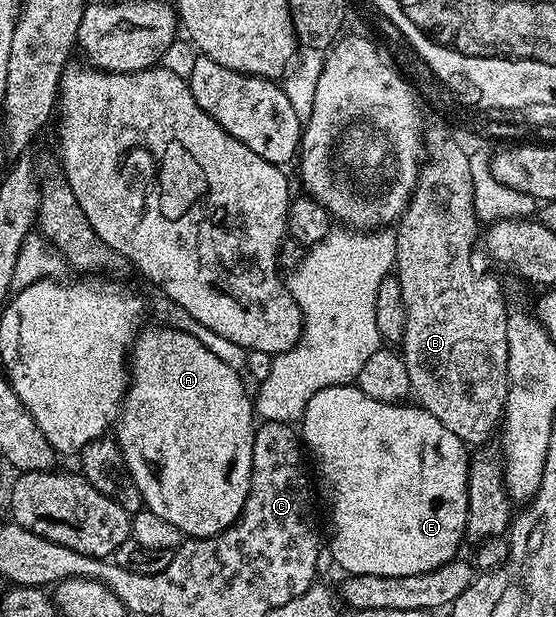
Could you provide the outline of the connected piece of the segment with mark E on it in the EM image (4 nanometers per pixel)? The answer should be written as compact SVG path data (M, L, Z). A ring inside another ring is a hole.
M357 384L333 385L324 387L308 399L308 407L300 418L300 437L305 448L314 452L314 461L330 488L330 501L334 504L334 534L330 537L330 553L334 561L346 575L384 575L385 577L403 577L404 575L420 575L433 569L439 569L459 556L458 544L464 541L466 532L466 516L468 515L468 475L470 474L471 454L468 455L466 442L460 440L440 419L414 403L389 405L376 399L368 399Z

